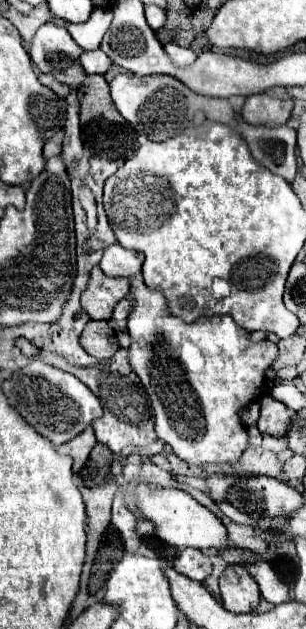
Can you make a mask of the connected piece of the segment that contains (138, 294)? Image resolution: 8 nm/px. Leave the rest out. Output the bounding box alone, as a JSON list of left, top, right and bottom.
[127,279,277,463]

